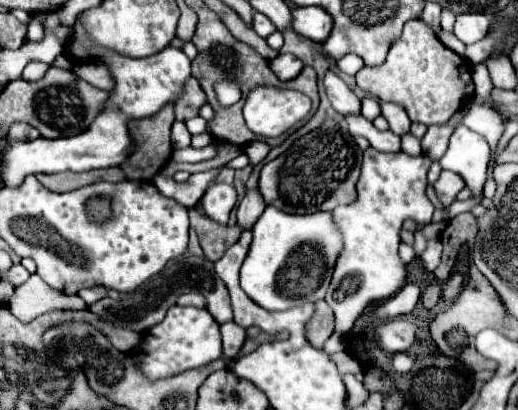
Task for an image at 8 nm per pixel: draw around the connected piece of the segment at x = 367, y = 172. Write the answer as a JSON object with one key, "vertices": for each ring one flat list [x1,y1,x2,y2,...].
{"vertices":[[367,148,363,154,361,176,357,182,357,200,349,206,333,210,335,222,339,224,345,248,339,256,331,288,325,300,335,312,335,332,349,332,361,312,371,304,385,300,399,292,407,282,407,266,399,258,399,232,407,218,413,218,419,226,426,226,433,216,433,204,427,198,427,172,431,160,421,156,409,156,405,152,379,152]]}

